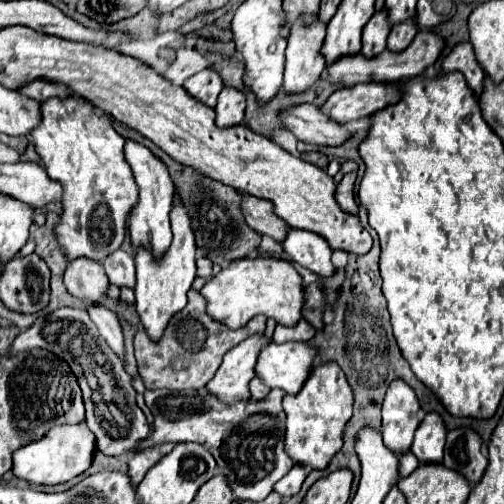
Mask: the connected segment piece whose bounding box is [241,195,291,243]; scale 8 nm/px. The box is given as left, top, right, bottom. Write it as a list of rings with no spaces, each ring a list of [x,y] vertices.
[[[245,195],[241,209],[243,209],[247,225],[251,225],[251,229],[255,229],[259,235],[273,237],[279,243],[287,237],[291,227],[287,227],[285,221],[275,215],[271,201]]]

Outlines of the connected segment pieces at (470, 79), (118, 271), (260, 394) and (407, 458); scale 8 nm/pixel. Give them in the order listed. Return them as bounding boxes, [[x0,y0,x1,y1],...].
[[443,43,483,97],[103,251,135,287],[251,377,271,401],[399,453,419,479]]

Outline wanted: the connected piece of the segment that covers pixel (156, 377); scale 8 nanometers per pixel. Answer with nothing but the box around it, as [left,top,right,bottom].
[115,289,265,389]

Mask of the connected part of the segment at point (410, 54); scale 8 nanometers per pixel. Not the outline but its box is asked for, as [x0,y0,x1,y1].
[325,31,445,87]

